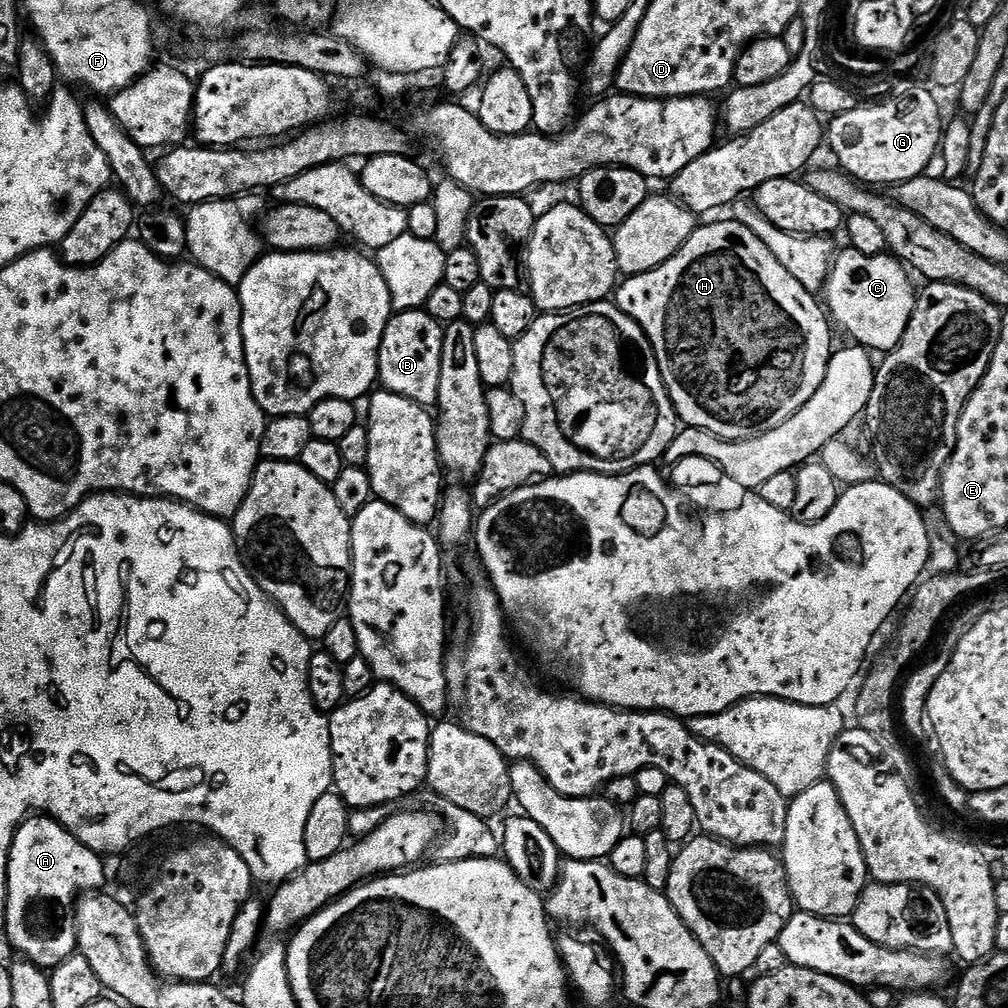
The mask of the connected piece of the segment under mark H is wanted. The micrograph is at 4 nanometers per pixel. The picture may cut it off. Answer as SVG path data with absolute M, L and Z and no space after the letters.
M735 218L727 219L720 220L717 224L701 223L681 248L666 262L662 262L662 266L637 276L627 277L617 287L614 303L634 322L638 322L638 326L642 326L652 347L652 353L656 355L655 364L662 370L664 385L668 397L672 399L672 407L676 409L677 417L687 427L701 428L727 440L749 440L774 430L774 426L782 426L782 422L798 414L798 410L802 410L802 406L806 406L806 402L814 398L814 390L818 390L818 386L822 386L826 378L828 360L834 351L834 328L825 305L813 293L808 292L806 286L802 286L802 282L798 282L798 278L794 278L794 274L790 274L790 270L786 270L786 266L782 266L778 258L774 258L774 254L770 254L766 242L762 242L762 238L758 238L749 228L739 224Z

